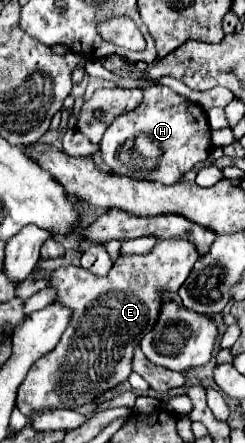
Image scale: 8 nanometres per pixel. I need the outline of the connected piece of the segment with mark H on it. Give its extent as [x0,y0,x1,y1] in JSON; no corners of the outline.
[99,86,211,184]

